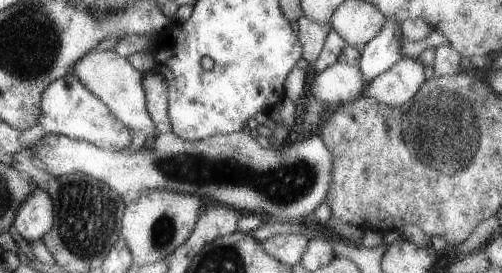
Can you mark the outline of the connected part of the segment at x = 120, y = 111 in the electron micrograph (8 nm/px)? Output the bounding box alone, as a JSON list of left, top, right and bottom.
[70,48,158,150]

